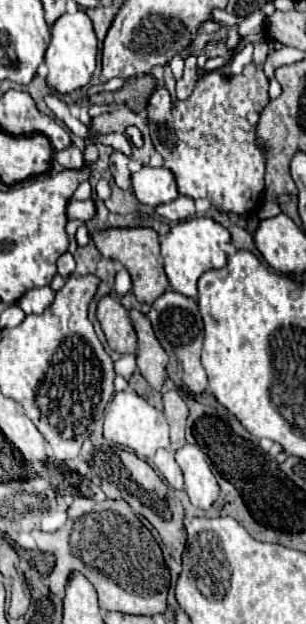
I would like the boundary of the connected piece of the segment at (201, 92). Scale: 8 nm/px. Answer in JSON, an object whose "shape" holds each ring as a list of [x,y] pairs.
{"shape":[[[253,64],[245,66],[243,74],[233,80],[219,78],[219,72],[211,72],[201,76],[195,92],[183,102],[171,102],[165,86],[155,88],[149,100],[149,126],[151,138],[157,152],[165,158],[165,166],[175,174],[179,194],[189,196],[193,200],[209,198],[211,206],[223,214],[257,214],[263,204],[263,188],[265,188],[265,154],[261,144],[255,138],[255,126],[259,114],[269,104],[267,96],[269,82],[261,70]]]}

